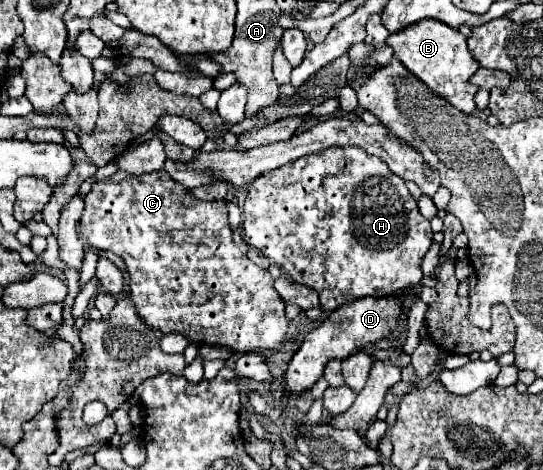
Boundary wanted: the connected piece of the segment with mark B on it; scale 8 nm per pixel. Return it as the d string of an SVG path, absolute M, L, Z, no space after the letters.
M422 19L414 26L388 36L388 46L392 46L394 56L424 84L428 84L436 94L446 98L454 108L458 108L462 114L474 114L474 94L476 86L470 84L470 76L480 68L474 56L470 54L466 46L466 38L460 34L460 30L446 26L444 22L434 19Z

